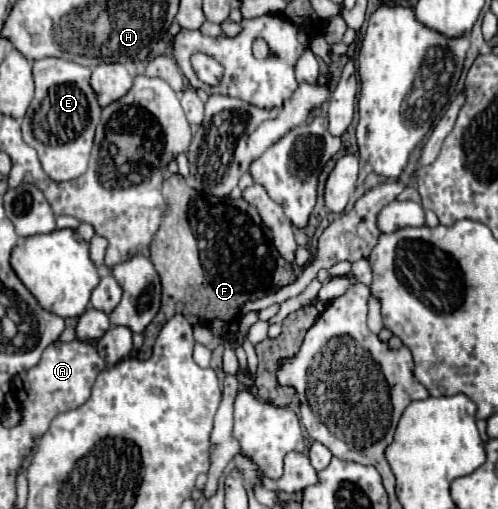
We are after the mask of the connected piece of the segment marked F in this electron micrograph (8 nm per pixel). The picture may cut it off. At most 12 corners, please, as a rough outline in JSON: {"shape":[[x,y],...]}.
{"shape":[[168,177],[140,361],[182,313],[236,321],[296,279],[256,207]]}

